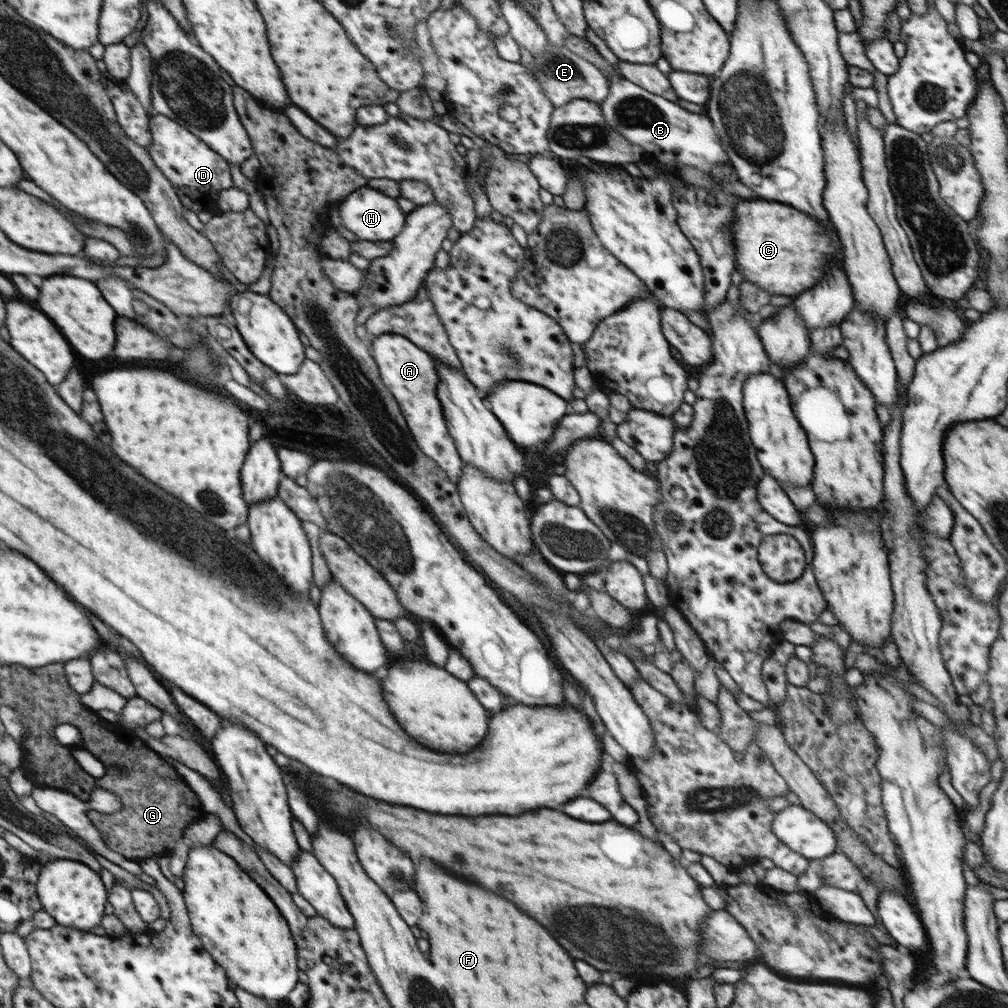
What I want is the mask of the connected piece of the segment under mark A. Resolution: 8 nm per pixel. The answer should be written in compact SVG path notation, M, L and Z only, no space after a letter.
M396 333L378 335L373 340L370 350L380 378L398 401L417 445L456 485L462 474L464 462L458 454L454 439L448 432L443 408L436 394L439 378L434 359L409 338Z

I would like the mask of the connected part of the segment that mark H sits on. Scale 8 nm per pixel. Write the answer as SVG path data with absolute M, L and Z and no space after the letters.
M368 186L359 188L345 196L344 200L338 203L338 207L343 226L353 232L358 241L392 240L397 234L400 234L407 217L407 214L404 214L398 207L398 202L394 198L390 198Z

